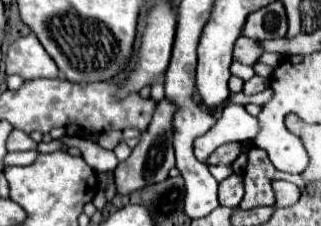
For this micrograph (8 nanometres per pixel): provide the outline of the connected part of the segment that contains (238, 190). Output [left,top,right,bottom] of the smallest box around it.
[219,175,243,209]

